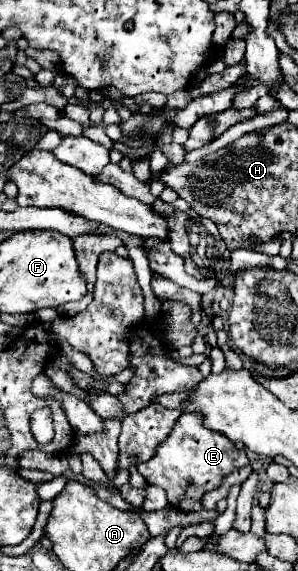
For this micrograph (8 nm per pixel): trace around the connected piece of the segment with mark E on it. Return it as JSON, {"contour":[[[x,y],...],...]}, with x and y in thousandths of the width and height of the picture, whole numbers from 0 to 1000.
{"contour":[[[614,722],[594,736],[594,746],[581,746],[567,767],[534,781],[527,795],[500,809],[473,809],[460,820],[500,848],[534,851],[560,862],[560,876],[574,886],[614,897],[661,897],[674,893],[668,876],[695,858],[735,855],[768,827],[829,813],[829,795],[802,788],[782,774],[768,774],[748,760],[695,753],[668,725]]]}

